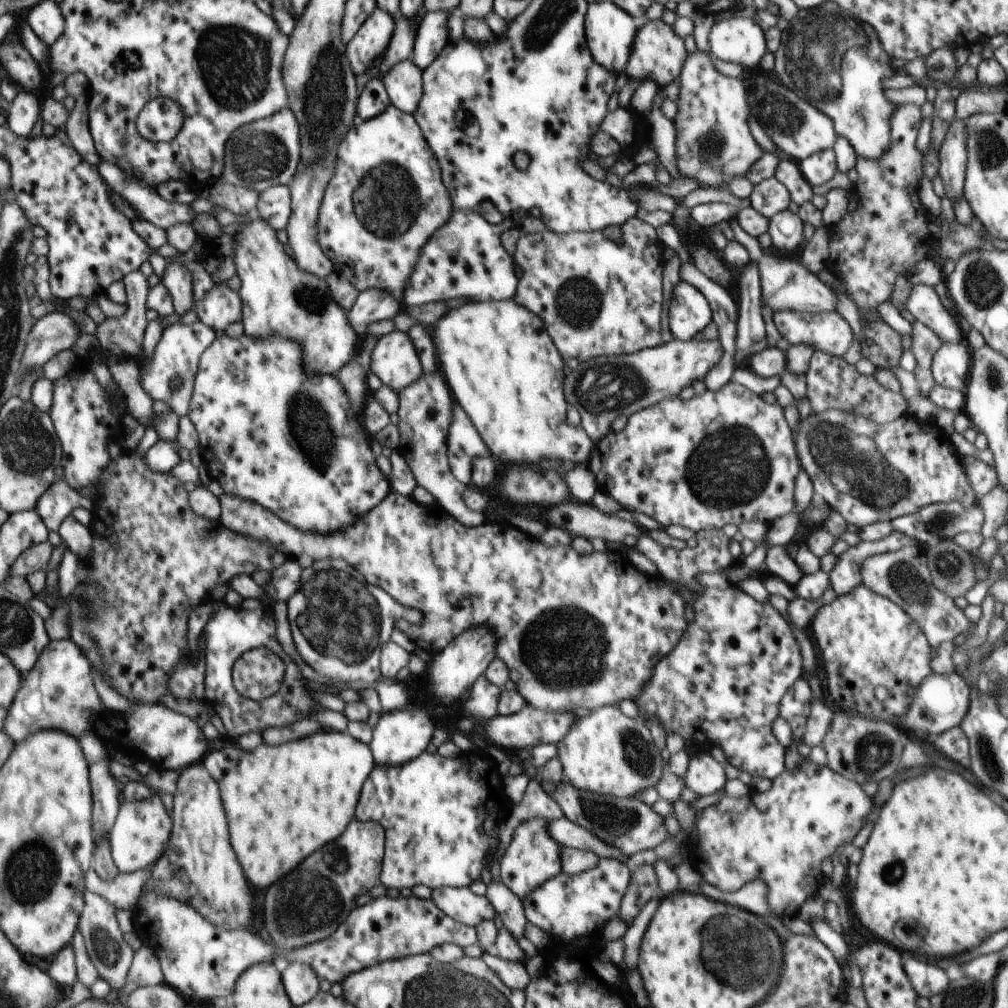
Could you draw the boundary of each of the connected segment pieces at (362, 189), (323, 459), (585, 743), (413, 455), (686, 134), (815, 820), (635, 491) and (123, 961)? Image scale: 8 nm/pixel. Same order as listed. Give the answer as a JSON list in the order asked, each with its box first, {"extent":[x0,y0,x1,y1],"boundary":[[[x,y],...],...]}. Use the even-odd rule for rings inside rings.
[{"extent":[317,104,450,303],"boundary":[[[392,104],[386,108],[383,114],[366,121],[358,121],[356,125],[353,125],[337,147],[335,174],[324,192],[317,217],[317,242],[322,253],[332,262],[334,271],[339,272],[343,277],[348,277],[349,282],[359,292],[366,291],[370,288],[381,289],[393,295],[400,303],[404,286],[407,284],[407,279],[414,269],[419,251],[424,246],[424,242],[428,238],[431,238],[430,234],[438,226],[442,226],[450,218],[450,196],[446,194],[446,188],[442,186],[440,178],[441,170],[438,170],[439,163],[432,153],[432,150],[427,146],[426,140],[423,138],[419,128],[413,114],[405,114]]]},{"extent":[188,334,391,534],"boundary":[[[243,334],[239,338],[229,338],[227,335],[216,337],[209,345],[209,349],[201,355],[188,416],[199,437],[200,456],[202,456],[204,469],[208,472],[208,477],[214,480],[225,494],[257,503],[262,506],[262,509],[278,516],[282,521],[299,530],[330,534],[354,522],[358,514],[368,512],[391,492],[388,477],[376,465],[377,460],[371,450],[371,438],[368,442],[368,434],[362,426],[362,419],[354,414],[351,401],[336,375],[310,376],[307,373],[303,366],[303,351],[298,342],[281,335],[251,337]]]},{"extent":[556,705,669,798],"boundary":[[[605,705],[593,709],[589,716],[576,717],[565,738],[556,746],[557,757],[569,784],[592,793],[637,798],[638,790],[655,788],[660,778],[669,771],[644,722],[628,718],[618,705]]]},{"extent":[394,370,486,526],"boundary":[[[437,370],[433,374],[423,374],[417,382],[410,384],[399,393],[400,421],[399,446],[394,449],[405,459],[417,485],[426,489],[442,510],[464,526],[480,526],[486,522],[486,515],[471,510],[463,500],[463,493],[468,486],[461,484],[451,474],[448,463],[447,439],[453,422],[453,398],[445,384],[445,378]]]},{"extent":[674,48,764,187],"boundary":[[[698,48],[694,52],[688,53],[686,59],[683,61],[679,82],[679,102],[678,102],[678,114],[674,118],[675,129],[677,130],[676,138],[676,160],[678,170],[682,177],[695,178],[699,180],[702,185],[700,187],[726,187],[727,184],[735,177],[744,177],[748,170],[763,156],[764,152],[762,148],[754,141],[751,131],[749,130],[749,107],[746,103],[746,96],[748,92],[748,82],[746,78],[735,78],[721,73],[720,70],[715,68],[715,59],[712,55],[706,52],[700,51]]]},{"extent":[685,758,872,918],"boundary":[[[804,758],[800,764],[798,764],[798,768],[796,768],[795,772],[784,770],[771,782],[772,787],[767,792],[758,793],[751,790],[747,796],[742,796],[742,798],[729,798],[725,794],[725,790],[721,789],[719,791],[721,793],[719,802],[716,805],[705,806],[696,814],[696,818],[694,818],[694,830],[686,835],[687,841],[685,844],[689,856],[688,862],[702,875],[702,879],[706,883],[709,883],[712,887],[715,887],[721,892],[735,892],[743,888],[748,882],[753,882],[757,879],[762,880],[767,887],[766,901],[769,910],[776,917],[782,918],[788,914],[798,914],[801,905],[804,904],[810,896],[816,896],[825,879],[821,871],[822,862],[826,858],[832,857],[836,849],[842,843],[848,844],[851,848],[853,839],[863,828],[863,820],[867,817],[869,810],[872,808],[872,797],[867,796],[861,786],[853,782],[853,780],[850,781],[843,778],[840,774],[834,773],[828,769],[826,765],[813,764],[808,758]]]},{"extent":[587,381,801,532],"boundary":[[[733,381],[723,385],[717,391],[707,391],[704,394],[695,394],[690,400],[682,400],[678,395],[663,399],[628,417],[627,426],[621,432],[608,432],[599,442],[594,443],[594,449],[590,452],[587,466],[596,478],[598,489],[609,497],[612,497],[626,511],[640,512],[648,518],[658,522],[663,528],[673,525],[680,525],[689,528],[694,532],[699,530],[721,529],[726,524],[742,525],[751,521],[759,521],[766,525],[779,517],[785,516],[794,507],[794,484],[801,463],[792,437],[790,426],[788,426],[783,409],[775,404],[768,404],[762,397],[750,391],[748,388],[734,383]]]},{"extent":[78,890,135,990],"boundary":[[[88,890],[84,894],[84,899],[85,906],[80,916],[80,922],[78,922],[78,931],[84,938],[89,958],[92,964],[94,964],[100,978],[107,981],[112,990],[118,990],[126,982],[125,979],[135,952],[124,940],[124,933],[120,930],[115,916],[117,909],[106,900]]]}]

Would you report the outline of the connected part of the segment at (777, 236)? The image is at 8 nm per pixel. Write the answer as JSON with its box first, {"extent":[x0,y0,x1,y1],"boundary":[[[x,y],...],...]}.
{"extent":[768,209,803,256],"boundary":[[[788,209],[778,212],[769,219],[768,233],[772,237],[772,249],[783,256],[800,246],[803,236],[803,223]]]}

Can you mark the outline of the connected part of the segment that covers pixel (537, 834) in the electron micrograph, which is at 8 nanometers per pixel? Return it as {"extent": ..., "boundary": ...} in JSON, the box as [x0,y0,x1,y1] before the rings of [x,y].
{"extent":[501,819,561,904],"boundary":[[[531,819],[520,824],[514,832],[513,840],[501,860],[502,882],[513,894],[520,898],[522,904],[529,892],[543,886],[550,878],[561,873],[561,848],[547,834],[547,822],[543,819]]]}

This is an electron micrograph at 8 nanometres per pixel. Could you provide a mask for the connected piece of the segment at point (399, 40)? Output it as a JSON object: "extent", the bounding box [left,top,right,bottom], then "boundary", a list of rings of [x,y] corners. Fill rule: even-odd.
{"extent":[379,8,426,77],"boundary":[[[422,8],[414,23],[410,23],[407,19],[404,19],[401,13],[396,15],[396,18],[394,18],[395,28],[388,47],[385,50],[384,58],[382,58],[382,64],[379,67],[380,77],[383,77],[395,63],[411,58],[417,26],[419,25],[419,20],[423,19],[425,12],[426,10]]]}

